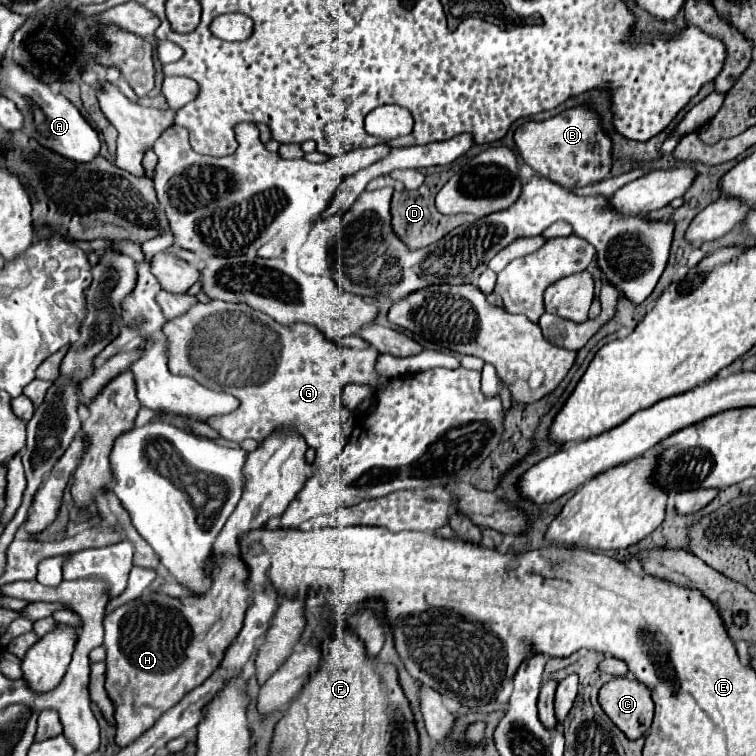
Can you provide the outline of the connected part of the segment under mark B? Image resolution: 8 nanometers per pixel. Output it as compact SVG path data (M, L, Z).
M575 107L543 123L527 121L515 131L515 145L529 167L565 189L597 183L611 171L611 139L603 135L599 117L587 107Z

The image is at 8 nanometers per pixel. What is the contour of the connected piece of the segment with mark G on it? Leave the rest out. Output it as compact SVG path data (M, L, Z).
M197 303L183 315L167 321L161 333L167 341L167 355L173 375L187 375L203 387L231 393L241 401L237 411L209 421L209 425L217 429L223 439L235 443L241 443L243 439L263 441L281 427L293 427L307 441L307 445L317 451L317 465L323 465L337 457L343 451L353 429L351 411L343 405L335 405L335 395L341 393L343 387L349 383L369 385L373 391L381 391L389 383L389 379L379 375L375 369L379 357L375 349L339 347L335 343L329 343L315 327L303 323L287 329L265 313L247 307L245 303Z

